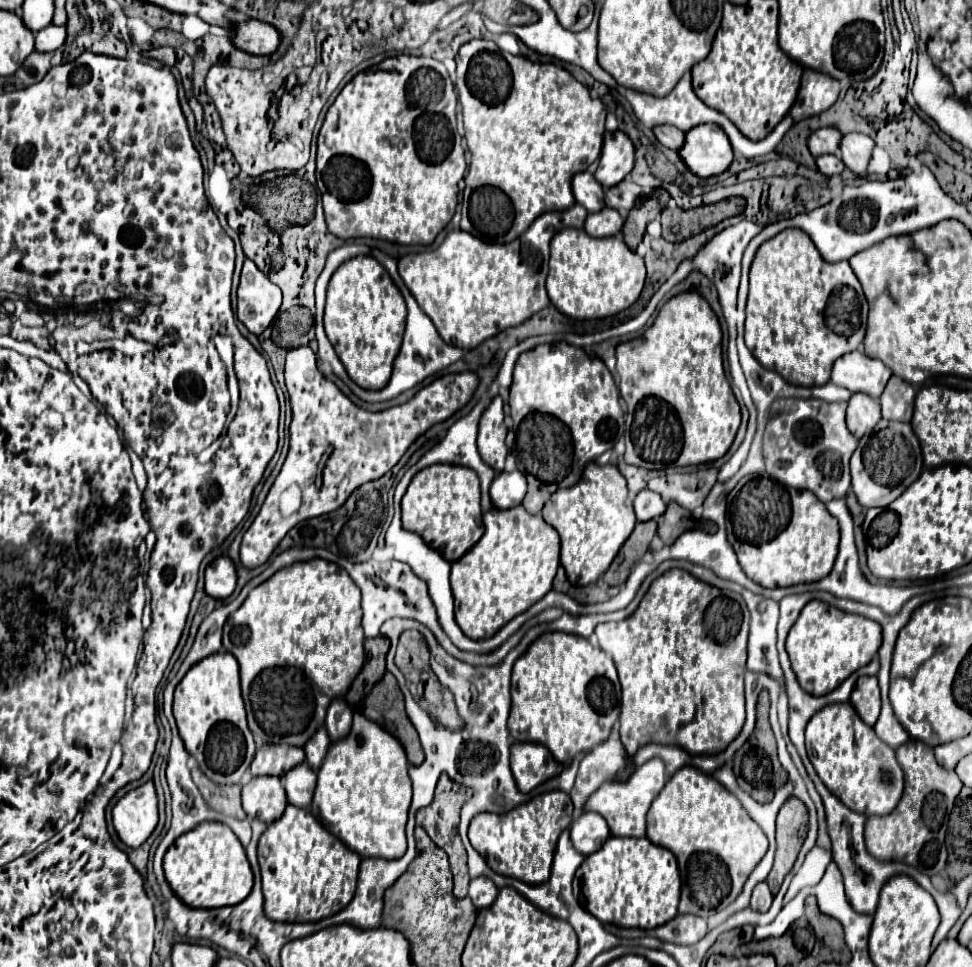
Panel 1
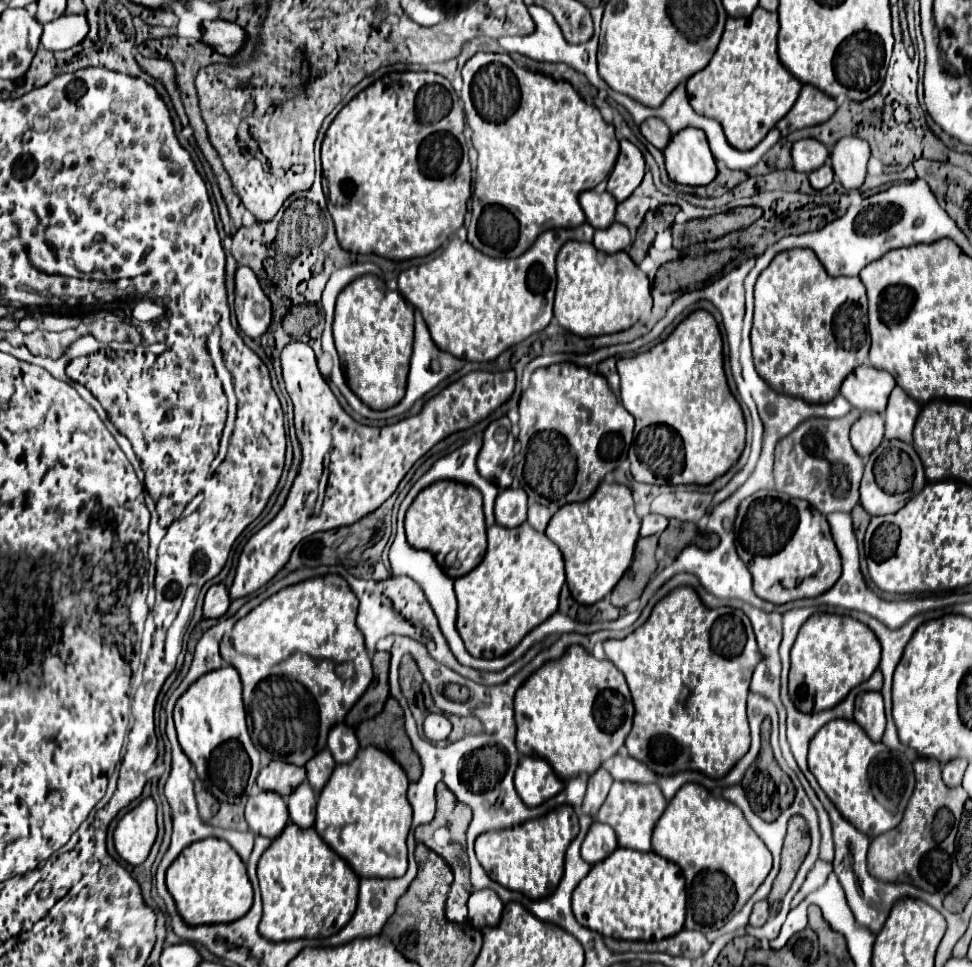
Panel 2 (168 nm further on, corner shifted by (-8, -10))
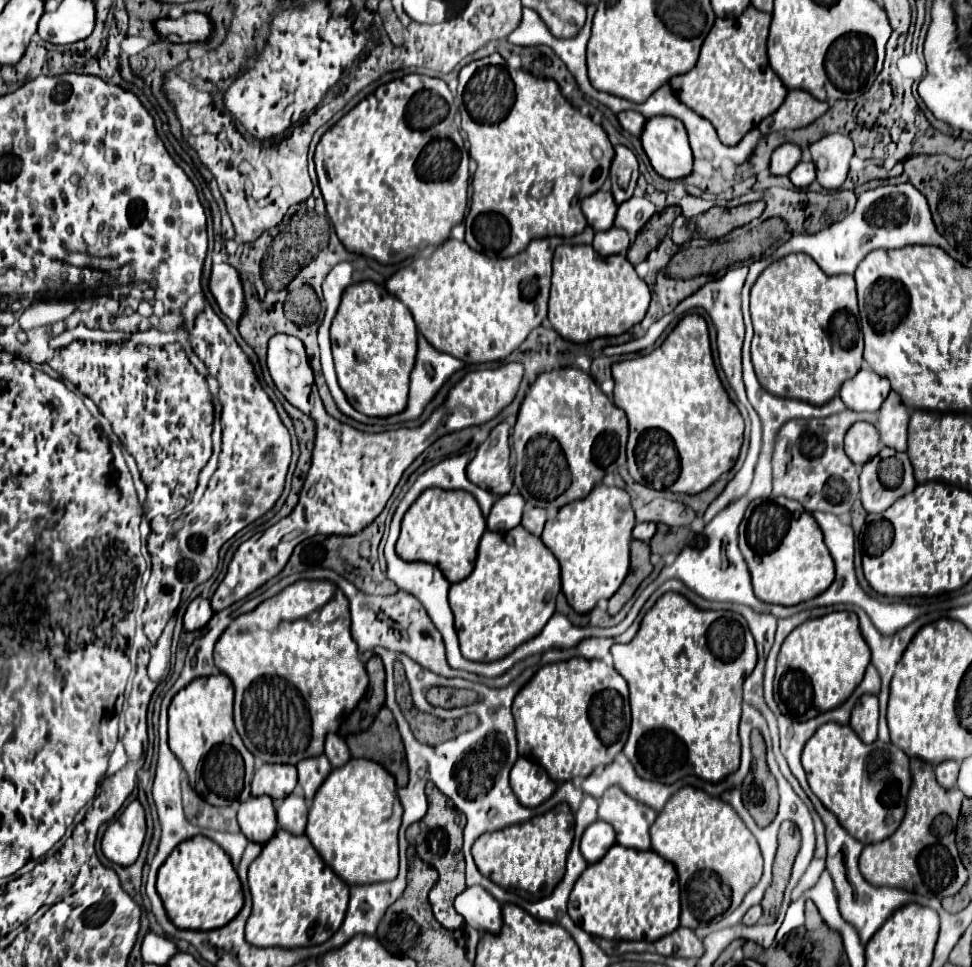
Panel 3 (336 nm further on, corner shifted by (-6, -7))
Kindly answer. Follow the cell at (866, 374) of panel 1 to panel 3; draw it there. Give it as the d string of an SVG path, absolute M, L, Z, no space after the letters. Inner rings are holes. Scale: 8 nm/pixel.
M860 369L852 379L844 381L840 397L848 409L856 411L878 411L884 399L890 393L890 383L884 377L878 377L872 369Z

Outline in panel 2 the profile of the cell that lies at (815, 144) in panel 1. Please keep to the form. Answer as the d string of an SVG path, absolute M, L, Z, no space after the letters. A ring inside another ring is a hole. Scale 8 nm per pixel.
M798 140L792 148L794 170L798 172L814 172L830 158L830 148L818 144L818 140Z

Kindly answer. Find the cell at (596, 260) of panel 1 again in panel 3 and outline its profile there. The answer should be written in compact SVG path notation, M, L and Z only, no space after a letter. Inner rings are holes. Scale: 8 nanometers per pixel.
M560 245L552 260L548 319L558 335L572 343L616 337L640 323L648 311L650 289L624 255L600 257L592 245Z

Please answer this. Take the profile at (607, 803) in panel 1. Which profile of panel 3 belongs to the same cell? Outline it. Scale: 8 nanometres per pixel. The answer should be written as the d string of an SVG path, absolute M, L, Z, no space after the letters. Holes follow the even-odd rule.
M610 787L598 807L598 817L614 827L616 843L640 851L650 849L648 829L656 815L654 809L634 801L618 787Z

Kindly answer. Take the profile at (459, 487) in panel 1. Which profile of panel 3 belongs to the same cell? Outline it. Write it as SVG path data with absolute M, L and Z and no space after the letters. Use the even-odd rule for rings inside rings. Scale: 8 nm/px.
M428 489L406 511L402 531L396 543L396 553L404 561L424 561L436 565L450 583L462 581L474 569L478 541L486 531L486 519L468 491Z

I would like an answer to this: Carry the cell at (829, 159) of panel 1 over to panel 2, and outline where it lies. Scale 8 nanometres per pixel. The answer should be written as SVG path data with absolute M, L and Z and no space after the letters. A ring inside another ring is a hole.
M826 162L822 168L810 174L810 184L814 190L824 190L826 186L832 184L832 180L834 180L834 170L830 170L830 162Z

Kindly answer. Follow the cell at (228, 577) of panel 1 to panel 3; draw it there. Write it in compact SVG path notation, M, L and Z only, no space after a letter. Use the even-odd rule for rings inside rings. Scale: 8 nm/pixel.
M206 597L194 599L184 613L184 631L202 629L210 621L210 617L212 617L210 599L206 599Z

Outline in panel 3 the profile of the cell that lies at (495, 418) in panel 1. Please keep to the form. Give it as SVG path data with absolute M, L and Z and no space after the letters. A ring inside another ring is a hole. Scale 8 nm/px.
M496 425L488 439L478 447L476 457L468 465L468 479L480 489L492 493L494 497L506 495L512 489L510 479L510 445L508 445L510 425Z

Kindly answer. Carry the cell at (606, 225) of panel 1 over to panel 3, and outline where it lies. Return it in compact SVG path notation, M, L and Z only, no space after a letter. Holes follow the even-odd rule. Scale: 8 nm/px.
M608 229L602 233L594 235L594 243L592 247L596 249L598 255L608 257L608 255L616 255L616 253L626 253L626 249L630 247L630 237L624 229Z

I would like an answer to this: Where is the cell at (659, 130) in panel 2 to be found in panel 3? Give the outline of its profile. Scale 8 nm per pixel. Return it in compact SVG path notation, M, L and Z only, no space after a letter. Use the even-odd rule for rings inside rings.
M624 111L624 113L618 113L616 117L618 117L622 129L632 133L632 135L640 135L640 131L642 131L642 127L646 123L646 117L642 117L636 111Z

